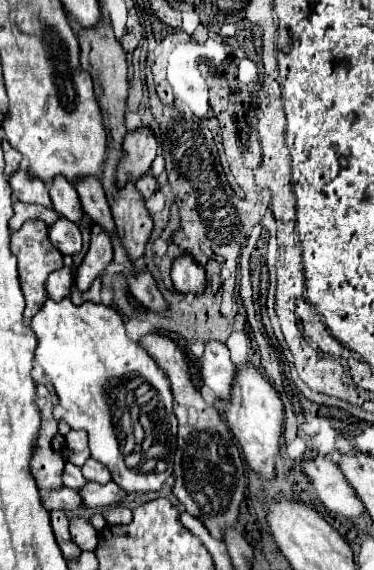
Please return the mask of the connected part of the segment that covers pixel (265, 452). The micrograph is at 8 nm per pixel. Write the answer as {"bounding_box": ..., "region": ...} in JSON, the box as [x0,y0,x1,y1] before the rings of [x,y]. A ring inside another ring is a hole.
{"bounding_box":[224,363,284,479],"region":[[[246,363],[246,367],[236,365],[236,381],[232,383],[230,399],[224,409],[226,423],[236,437],[236,441],[242,447],[242,453],[248,461],[248,465],[258,471],[264,479],[274,477],[274,457],[280,453],[280,439],[284,429],[284,409],[278,393],[270,385],[268,377],[258,371],[252,363]]]}

